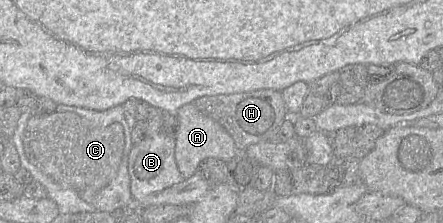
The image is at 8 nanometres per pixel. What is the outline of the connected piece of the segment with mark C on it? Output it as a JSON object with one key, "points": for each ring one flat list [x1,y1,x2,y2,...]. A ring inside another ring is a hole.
{"points":[[55,111,47,115,31,115,23,132,22,143,28,161,62,187,76,191,99,191,117,175,125,136,119,123,92,127,75,113]]}

